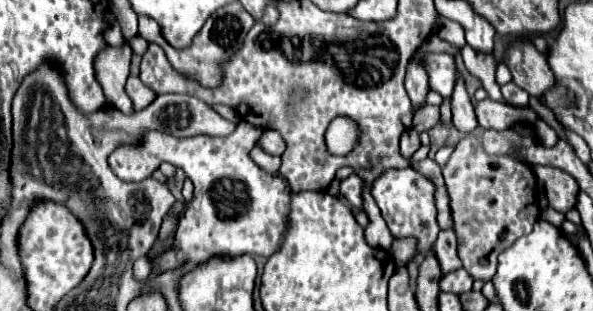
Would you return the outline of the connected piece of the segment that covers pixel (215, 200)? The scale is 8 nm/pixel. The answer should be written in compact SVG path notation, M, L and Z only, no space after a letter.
M242 120L230 136L176 138L152 130L144 134L138 148L122 146L108 156L110 170L124 182L142 182L150 178L162 162L170 162L172 166L182 168L194 184L194 198L188 202L188 210L180 216L174 244L158 258L164 272L176 268L180 260L204 260L216 254L270 256L280 248L280 236L284 234L290 204L290 188L284 178L264 172L248 156L260 132L260 128L248 124L246 120Z

